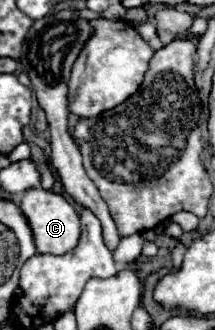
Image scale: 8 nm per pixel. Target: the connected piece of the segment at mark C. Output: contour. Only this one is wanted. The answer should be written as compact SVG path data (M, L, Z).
M29 188L23 194L19 206L33 228L39 254L65 254L71 248L75 248L75 244L79 242L79 236L81 236L79 216L77 216L75 208L65 200L63 194L55 194L45 188Z

